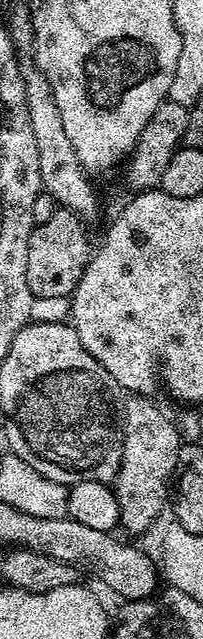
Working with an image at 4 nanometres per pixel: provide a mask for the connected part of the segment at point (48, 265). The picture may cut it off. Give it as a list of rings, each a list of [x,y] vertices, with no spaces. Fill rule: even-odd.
[[[58,207],[47,222],[36,225],[27,242],[27,286],[38,301],[72,297],[91,259],[86,221]]]

